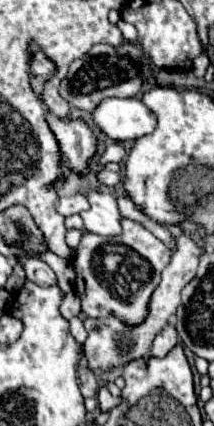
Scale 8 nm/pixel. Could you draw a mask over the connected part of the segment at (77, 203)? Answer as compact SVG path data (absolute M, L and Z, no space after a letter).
M75 193L75 195L69 195L69 197L61 197L59 199L59 205L57 205L57 211L65 217L73 215L73 213L81 213L81 211L87 211L89 209L89 203L87 203L87 197L81 195L81 193Z

